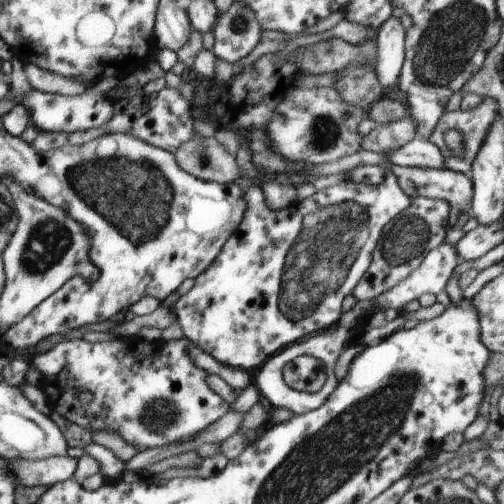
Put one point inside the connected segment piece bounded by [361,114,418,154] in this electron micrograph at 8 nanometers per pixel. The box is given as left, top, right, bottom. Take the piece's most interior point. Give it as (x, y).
(389, 136)

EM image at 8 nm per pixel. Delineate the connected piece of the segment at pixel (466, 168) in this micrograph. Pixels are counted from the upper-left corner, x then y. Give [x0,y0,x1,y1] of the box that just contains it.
[428,97,500,175]

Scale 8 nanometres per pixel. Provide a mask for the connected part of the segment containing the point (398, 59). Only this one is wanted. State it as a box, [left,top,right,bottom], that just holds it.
[375,16,407,93]

